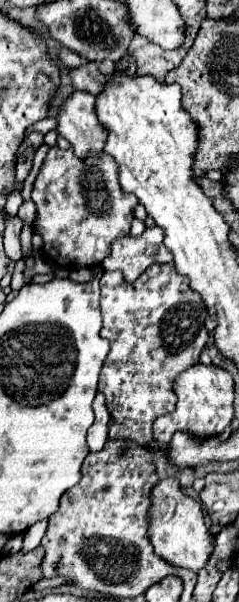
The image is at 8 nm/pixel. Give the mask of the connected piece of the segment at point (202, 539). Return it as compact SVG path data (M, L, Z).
M170 477L154 487L150 517L152 517L150 541L158 557L162 557L166 563L174 567L190 569L194 573L198 573L208 563L214 549L214 537L208 533L200 503L182 493L178 479Z

